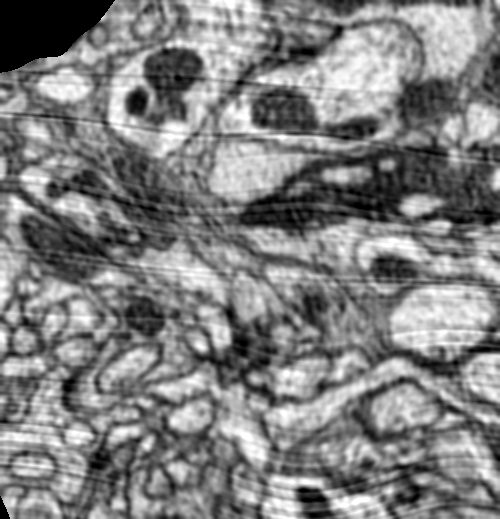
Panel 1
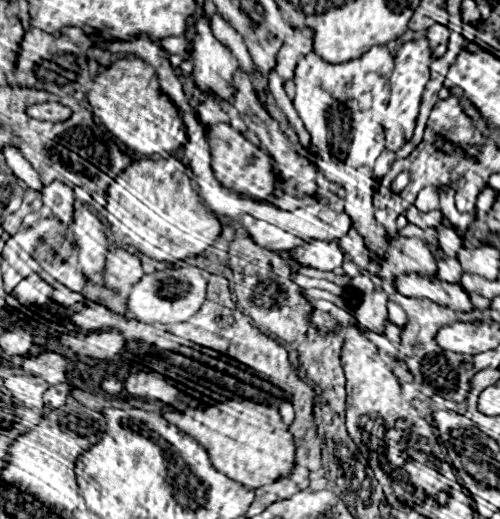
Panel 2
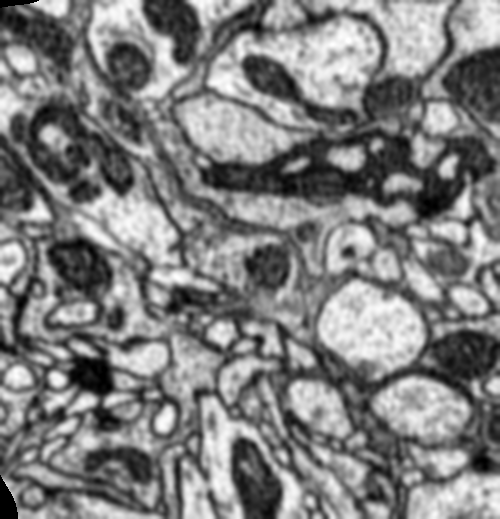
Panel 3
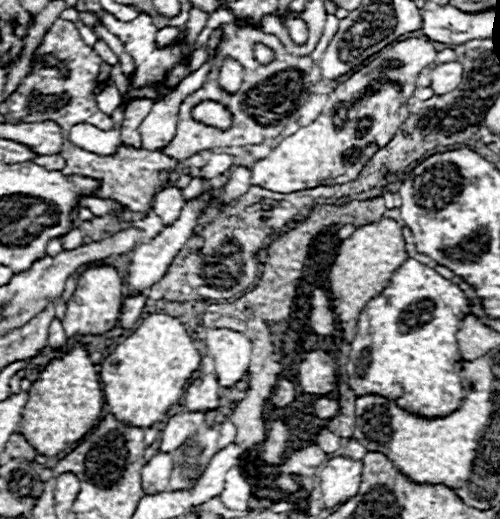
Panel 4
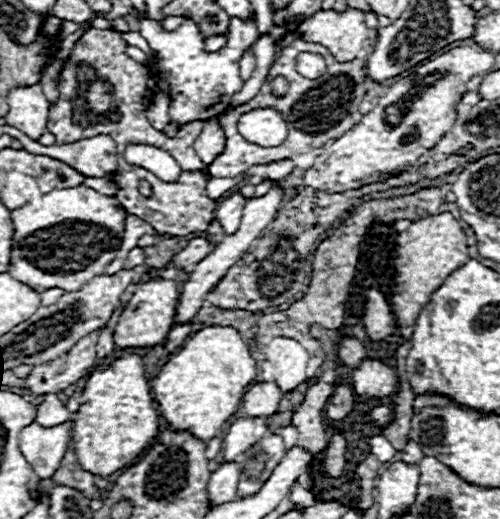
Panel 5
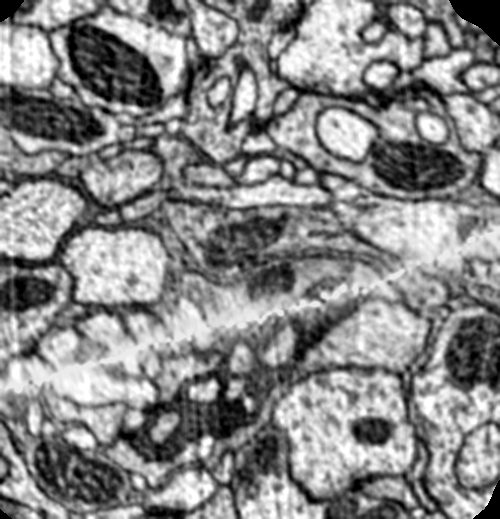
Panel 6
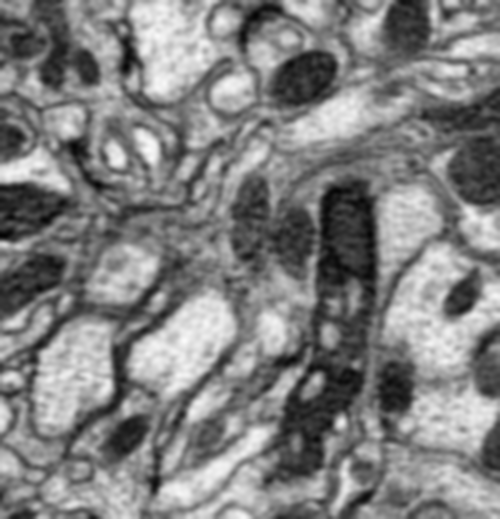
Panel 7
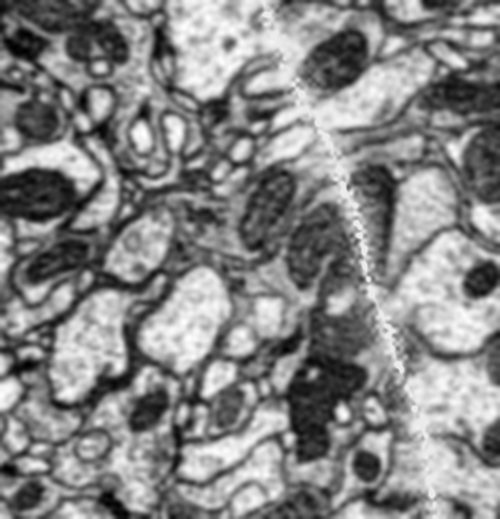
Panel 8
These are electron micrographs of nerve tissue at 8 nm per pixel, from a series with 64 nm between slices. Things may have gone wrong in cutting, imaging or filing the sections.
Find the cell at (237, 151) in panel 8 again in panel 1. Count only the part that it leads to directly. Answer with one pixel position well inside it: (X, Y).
(306, 376)

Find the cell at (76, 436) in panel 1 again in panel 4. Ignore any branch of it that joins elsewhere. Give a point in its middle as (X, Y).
(167, 4)

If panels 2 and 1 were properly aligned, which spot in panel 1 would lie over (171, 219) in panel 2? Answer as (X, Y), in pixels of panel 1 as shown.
(423, 320)

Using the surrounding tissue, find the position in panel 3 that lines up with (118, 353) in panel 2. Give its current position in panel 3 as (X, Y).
(376, 182)

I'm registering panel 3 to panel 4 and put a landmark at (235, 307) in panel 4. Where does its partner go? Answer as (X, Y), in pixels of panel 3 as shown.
(301, 248)

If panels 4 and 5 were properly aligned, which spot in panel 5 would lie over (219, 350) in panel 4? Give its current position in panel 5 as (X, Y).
(274, 364)

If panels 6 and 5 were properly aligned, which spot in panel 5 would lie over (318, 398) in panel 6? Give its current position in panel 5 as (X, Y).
(439, 324)

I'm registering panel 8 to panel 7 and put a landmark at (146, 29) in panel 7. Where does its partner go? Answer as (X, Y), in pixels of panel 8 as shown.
(183, 21)

